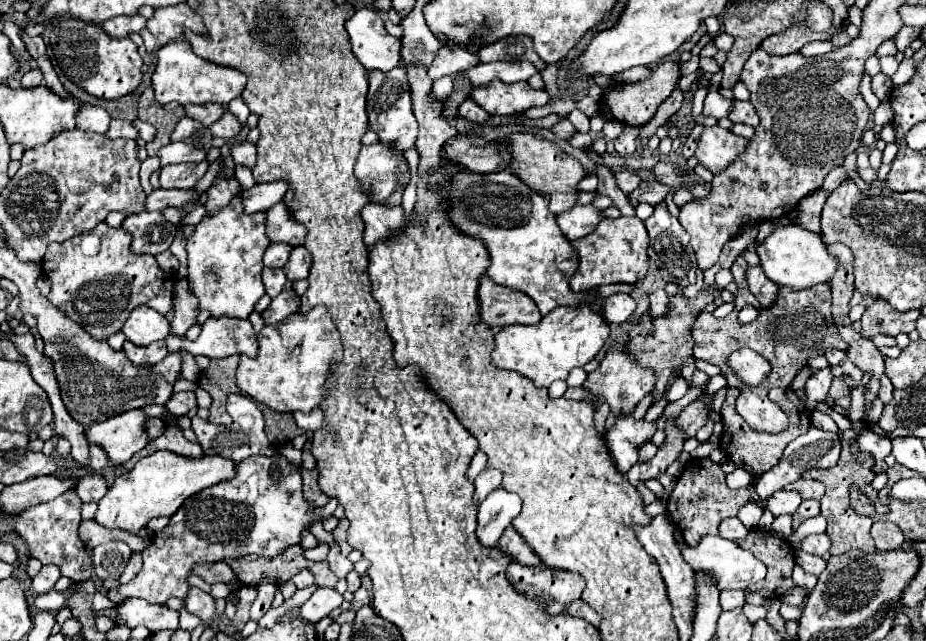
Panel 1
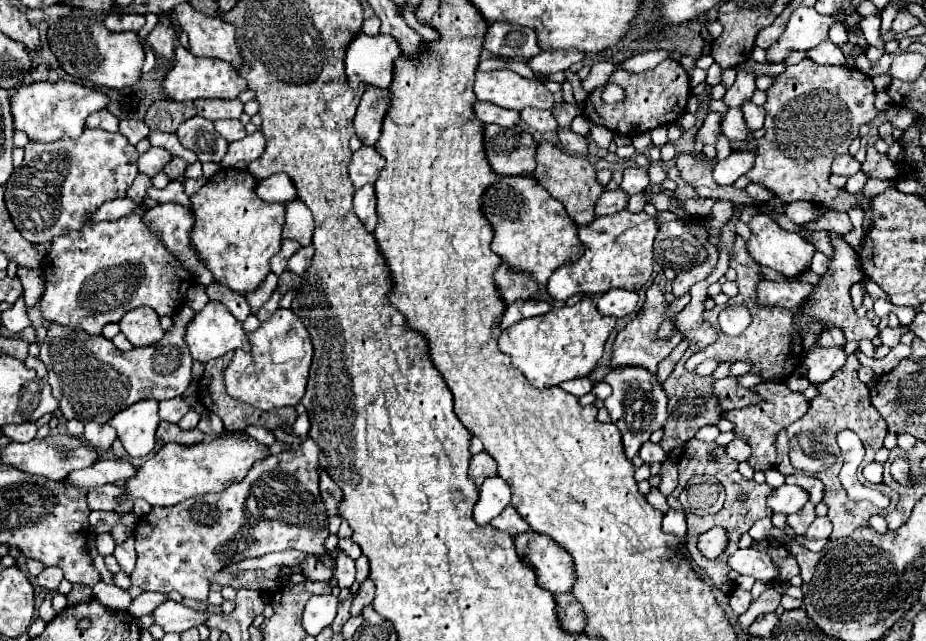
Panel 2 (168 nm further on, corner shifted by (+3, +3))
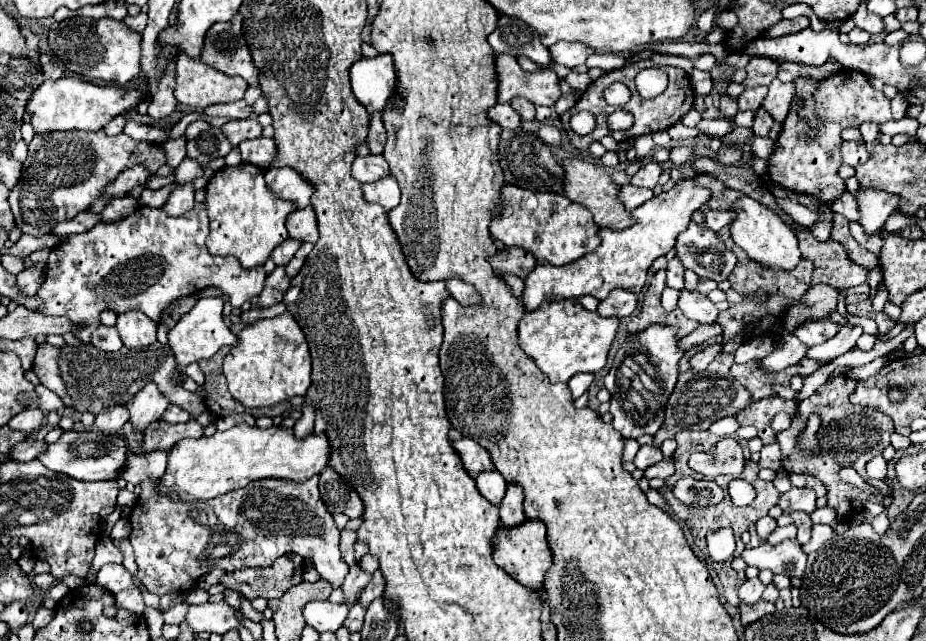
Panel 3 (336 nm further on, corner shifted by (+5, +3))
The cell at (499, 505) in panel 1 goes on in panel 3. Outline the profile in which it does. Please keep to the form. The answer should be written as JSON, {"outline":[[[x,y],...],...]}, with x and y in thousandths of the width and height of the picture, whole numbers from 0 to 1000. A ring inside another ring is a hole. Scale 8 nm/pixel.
{"outline":[[[531,733],[531,736],[521,736],[521,739],[516,739],[516,746],[514,746],[514,761],[516,761],[516,768],[518,768],[527,783],[531,783],[533,789],[538,789],[540,780],[542,780],[542,774],[546,771],[546,749],[544,749],[542,739],[536,736],[536,733]]]}

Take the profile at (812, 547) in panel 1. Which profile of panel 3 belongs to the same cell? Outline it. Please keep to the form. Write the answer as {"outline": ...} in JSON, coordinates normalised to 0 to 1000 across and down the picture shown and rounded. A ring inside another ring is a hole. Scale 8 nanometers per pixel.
{"outline":[[[890,789],[890,793],[879,796],[879,799],[875,802],[875,808],[877,808],[877,814],[881,814],[881,817],[898,817],[898,814],[905,808],[905,799],[903,799],[901,793],[896,793],[896,789]]]}

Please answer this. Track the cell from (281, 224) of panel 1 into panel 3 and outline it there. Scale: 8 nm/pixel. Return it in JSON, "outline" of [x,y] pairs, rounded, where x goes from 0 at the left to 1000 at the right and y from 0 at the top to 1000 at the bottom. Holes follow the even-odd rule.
{"outline":[[[330,321],[326,328],[317,328],[311,337],[309,346],[311,365],[324,378],[341,378],[343,374],[343,353],[341,353],[341,334],[337,321]]]}

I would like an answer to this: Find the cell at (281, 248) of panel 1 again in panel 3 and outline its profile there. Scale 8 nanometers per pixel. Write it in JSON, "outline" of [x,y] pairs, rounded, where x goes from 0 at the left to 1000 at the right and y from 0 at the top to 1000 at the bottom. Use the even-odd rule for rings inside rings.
{"outline":[[[311,371],[311,374],[307,374],[302,384],[296,387],[296,393],[294,393],[292,402],[298,409],[298,415],[309,415],[309,412],[313,409],[313,402],[317,399],[317,393],[324,387],[324,381],[326,381],[326,378],[317,374],[317,371]]]}

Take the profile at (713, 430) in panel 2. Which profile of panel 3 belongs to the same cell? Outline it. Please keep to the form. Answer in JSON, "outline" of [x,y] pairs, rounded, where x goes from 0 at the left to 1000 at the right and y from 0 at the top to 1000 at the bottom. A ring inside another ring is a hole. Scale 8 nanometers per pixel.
{"outline":[[[788,649],[788,652],[775,655],[771,665],[767,665],[767,674],[769,677],[793,677],[797,668],[799,668],[799,661],[797,661],[795,649]]]}

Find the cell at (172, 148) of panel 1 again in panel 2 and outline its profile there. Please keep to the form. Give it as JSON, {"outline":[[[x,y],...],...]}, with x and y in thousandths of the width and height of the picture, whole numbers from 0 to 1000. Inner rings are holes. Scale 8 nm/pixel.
{"outline":[[[160,231],[160,237],[156,237],[149,250],[149,265],[160,271],[162,278],[173,268],[184,250],[186,250],[186,237],[181,237],[179,231]]]}

